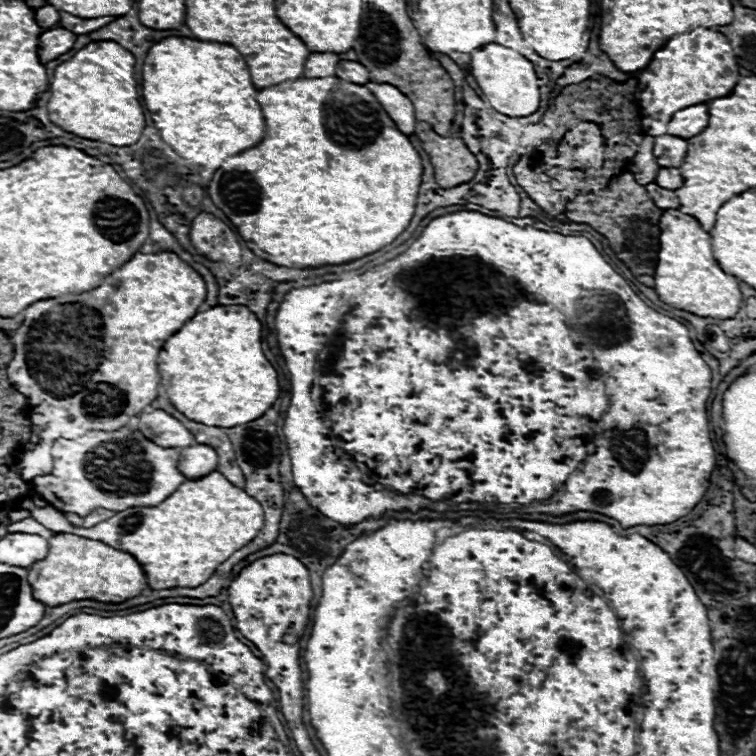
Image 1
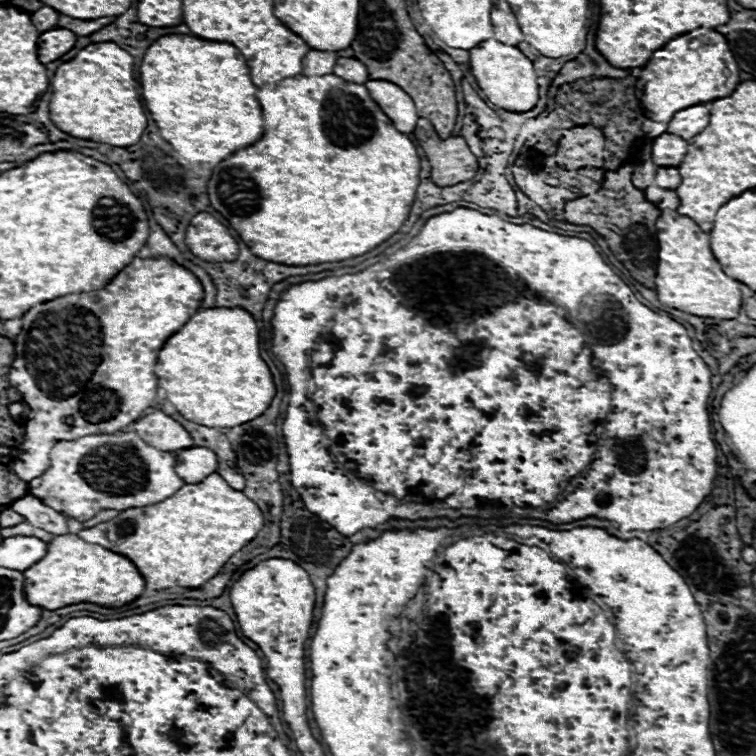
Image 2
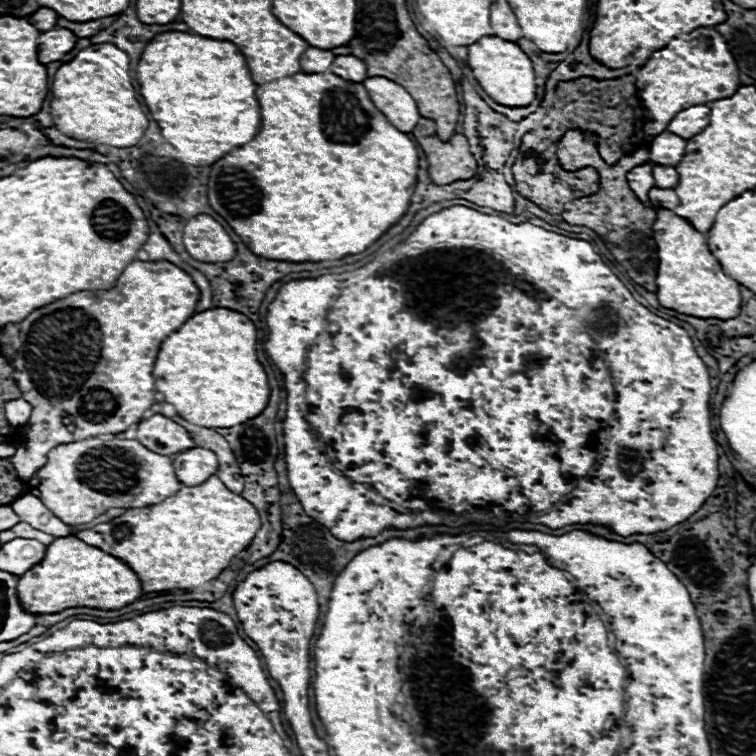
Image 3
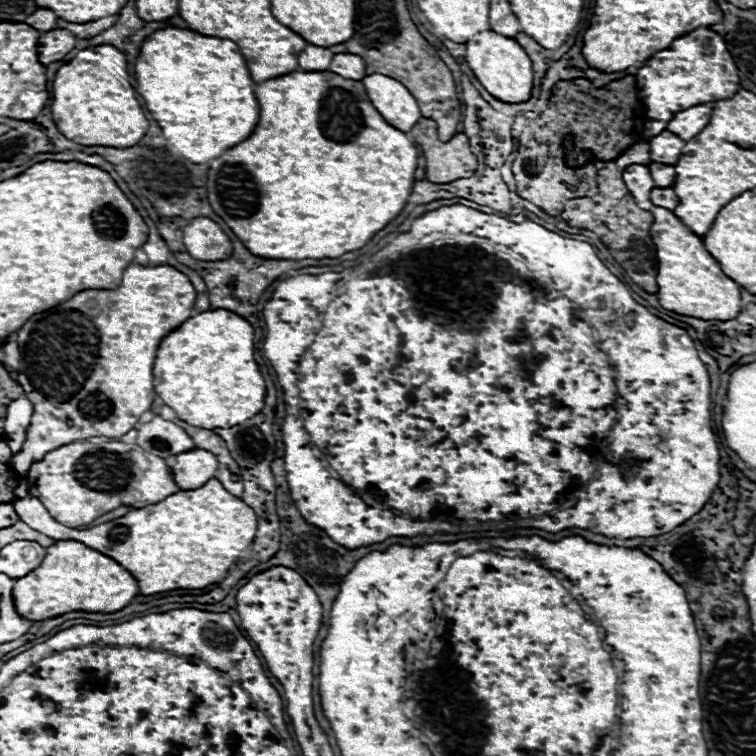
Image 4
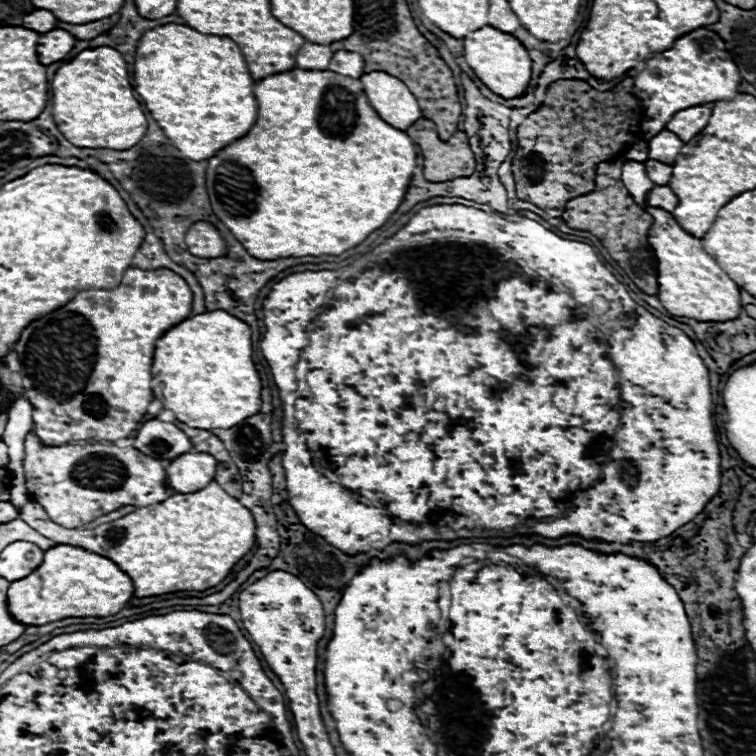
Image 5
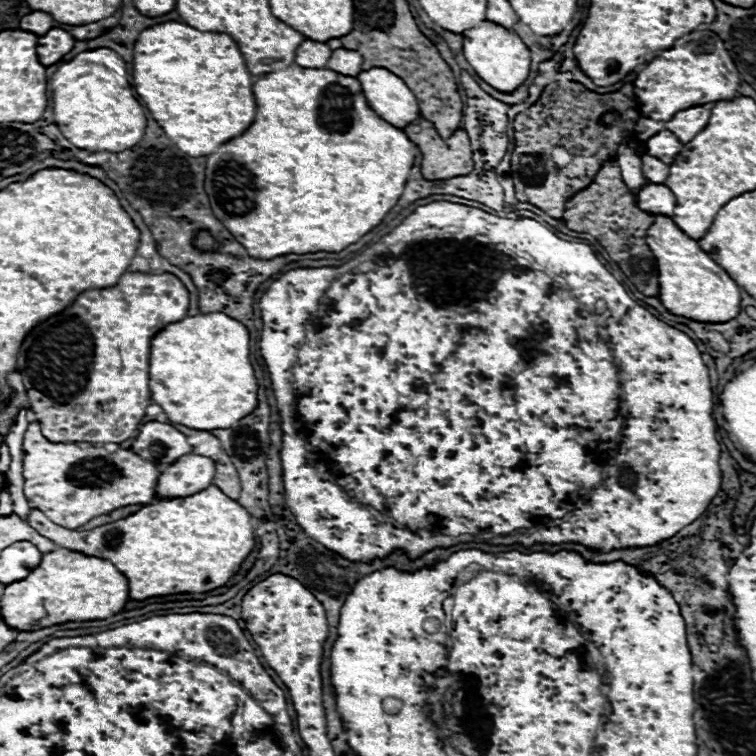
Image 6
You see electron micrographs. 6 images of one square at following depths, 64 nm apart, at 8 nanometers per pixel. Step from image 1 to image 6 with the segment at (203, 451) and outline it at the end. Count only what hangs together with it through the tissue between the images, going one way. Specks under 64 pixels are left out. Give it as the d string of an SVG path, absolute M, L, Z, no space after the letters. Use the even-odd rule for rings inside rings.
M186 454L180 462L172 462L172 466L162 470L156 492L162 498L192 496L212 484L214 468L216 466L210 458Z

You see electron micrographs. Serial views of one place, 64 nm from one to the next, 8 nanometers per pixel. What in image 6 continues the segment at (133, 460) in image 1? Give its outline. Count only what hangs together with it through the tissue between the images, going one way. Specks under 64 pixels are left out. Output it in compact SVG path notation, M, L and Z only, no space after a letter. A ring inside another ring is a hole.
M32 422L24 434L22 442L24 450L24 494L28 498L28 504L32 508L42 510L52 522L64 528L78 528L90 522L96 516L108 514L116 508L128 506L128 504L152 504L158 502L160 498L156 496L156 484L160 470L154 462L144 462L138 454L132 450L116 450L116 452L106 452L100 446L90 446L90 448L78 448L76 444L52 444L44 436L40 436L40 426L38 422Z

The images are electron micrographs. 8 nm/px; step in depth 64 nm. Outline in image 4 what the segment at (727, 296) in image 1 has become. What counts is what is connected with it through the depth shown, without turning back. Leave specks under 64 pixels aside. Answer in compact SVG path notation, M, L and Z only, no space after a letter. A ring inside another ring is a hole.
M632 164L624 170L622 178L630 194L636 198L638 206L642 206L644 210L650 210L656 218L650 234L656 244L656 256L658 256L656 296L658 296L660 306L664 306L666 310L678 312L678 314L700 318L700 320L736 318L740 314L740 286L720 270L720 264L716 262L716 258L712 258L712 254L708 254L708 250L704 248L702 236L692 234L692 230L688 230L672 212L652 206L650 198L644 200L644 194L648 194L646 188L656 186L650 176L650 168L642 164Z

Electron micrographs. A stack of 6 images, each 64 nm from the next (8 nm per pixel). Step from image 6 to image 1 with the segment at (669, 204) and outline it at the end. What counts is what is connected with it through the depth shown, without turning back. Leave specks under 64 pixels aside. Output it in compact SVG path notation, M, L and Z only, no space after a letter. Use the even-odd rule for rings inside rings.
M656 182L646 184L646 192L648 192L648 196L652 198L652 202L656 202L656 206L660 206L660 208L664 208L664 210L666 210L666 208L678 208L678 206L680 206L674 190L660 188Z

